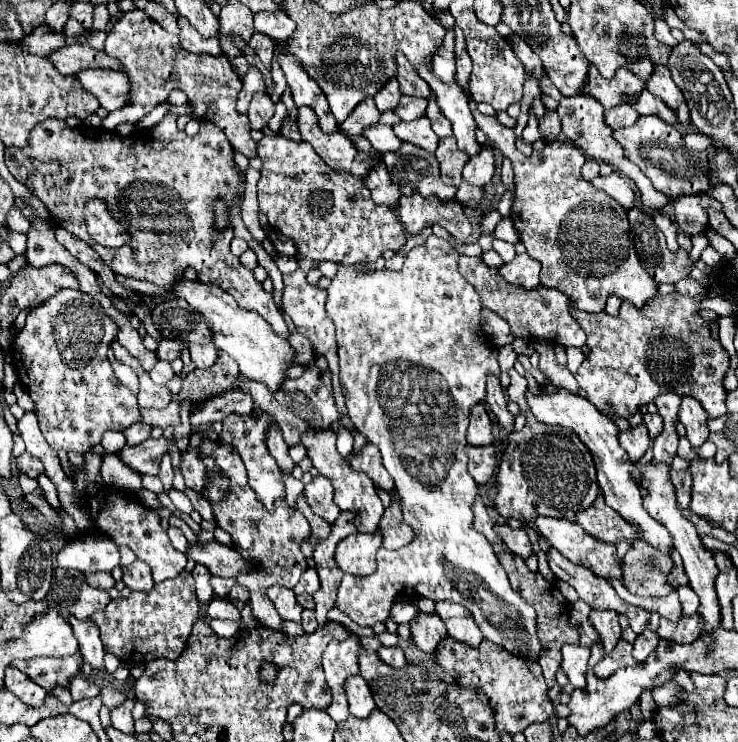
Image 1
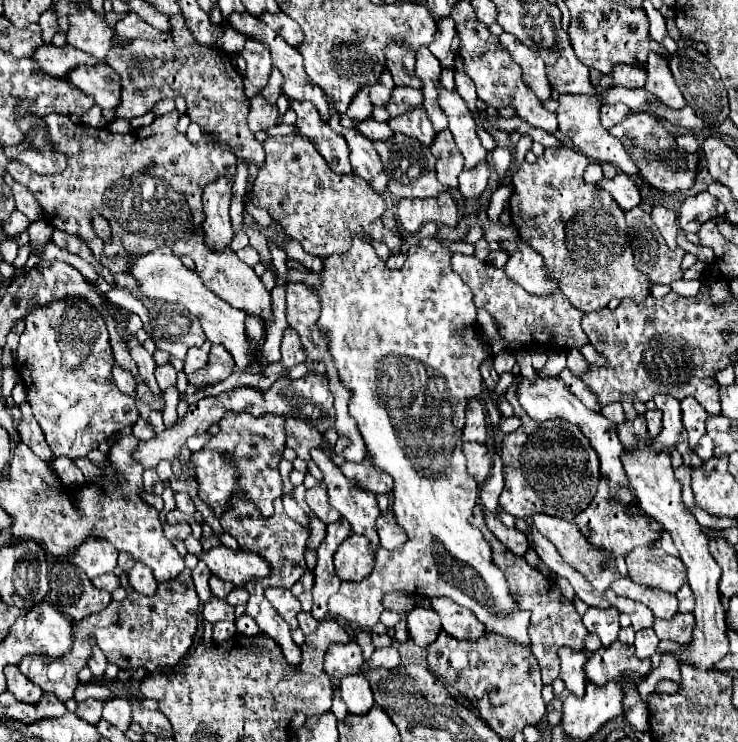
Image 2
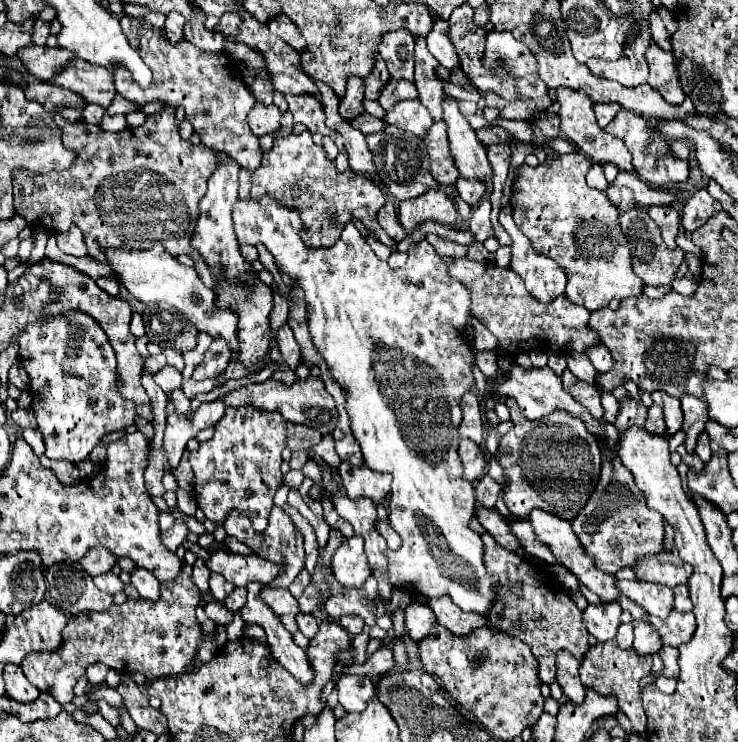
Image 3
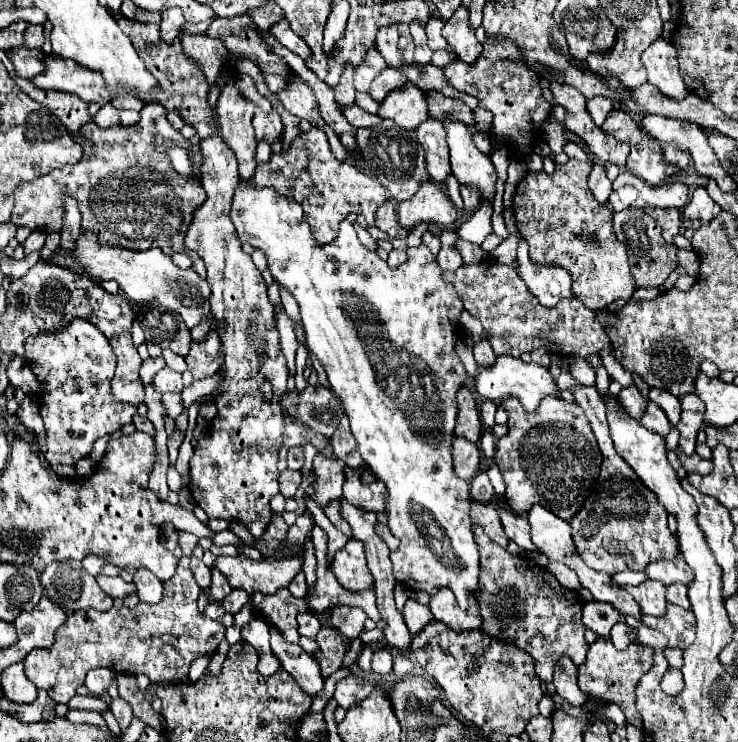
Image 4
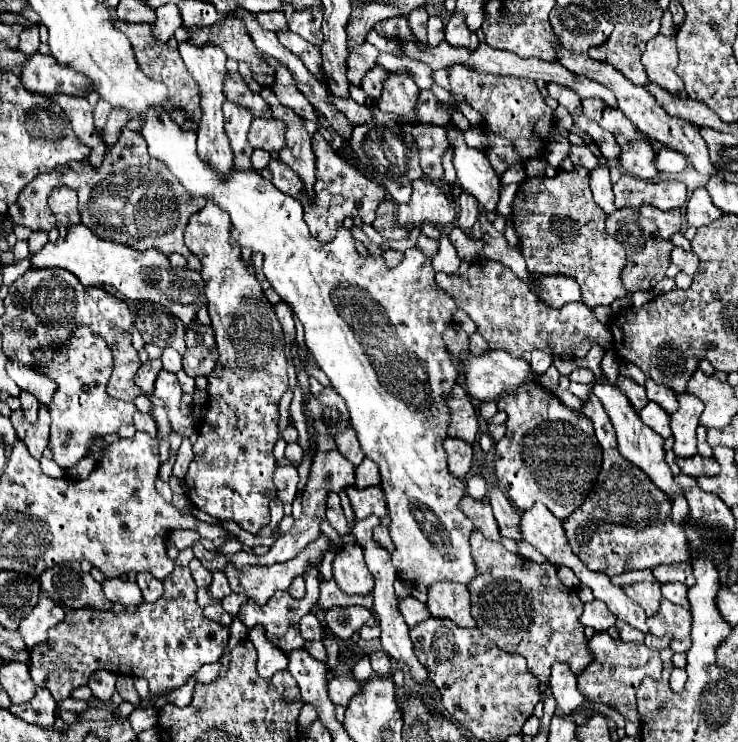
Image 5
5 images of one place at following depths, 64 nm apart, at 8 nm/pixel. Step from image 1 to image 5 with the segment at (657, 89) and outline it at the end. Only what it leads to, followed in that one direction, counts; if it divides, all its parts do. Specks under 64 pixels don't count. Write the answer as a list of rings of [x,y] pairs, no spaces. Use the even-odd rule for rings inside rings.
[[[658,34],[652,40],[648,40],[648,46],[642,52],[642,64],[648,72],[650,82],[656,82],[658,86],[664,86],[664,90],[672,92],[674,96],[686,98],[686,88],[680,76],[674,72],[678,64],[678,52],[674,36]]]

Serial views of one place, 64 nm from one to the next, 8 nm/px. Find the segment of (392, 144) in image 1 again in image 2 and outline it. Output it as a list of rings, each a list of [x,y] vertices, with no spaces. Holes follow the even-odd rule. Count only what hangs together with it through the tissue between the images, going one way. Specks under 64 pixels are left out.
[[[366,118],[366,120],[358,126],[358,130],[360,130],[366,138],[370,138],[370,140],[386,140],[386,138],[392,136],[392,130],[388,128],[388,124],[386,124],[386,122],[378,122],[378,120],[374,120],[374,118]]]

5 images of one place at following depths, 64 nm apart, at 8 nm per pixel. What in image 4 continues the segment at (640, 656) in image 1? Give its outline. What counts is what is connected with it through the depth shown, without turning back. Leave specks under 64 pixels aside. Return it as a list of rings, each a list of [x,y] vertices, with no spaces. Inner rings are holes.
[[[634,620],[630,624],[630,628],[638,630],[638,642],[644,646],[650,646],[650,648],[666,648],[668,646],[668,642],[664,640],[664,636],[660,636],[660,632],[656,632],[644,624],[638,624],[638,620]]]

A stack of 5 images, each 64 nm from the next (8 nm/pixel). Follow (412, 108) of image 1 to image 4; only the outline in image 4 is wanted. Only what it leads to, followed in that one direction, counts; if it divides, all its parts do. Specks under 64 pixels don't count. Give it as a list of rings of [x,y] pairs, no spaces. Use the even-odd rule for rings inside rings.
[[[384,68],[372,82],[372,88],[370,88],[370,96],[376,100],[376,102],[382,102],[384,96],[388,96],[390,90],[396,90],[398,86],[400,88],[406,88],[410,80],[406,76],[402,76],[400,72],[396,72],[394,68]]]

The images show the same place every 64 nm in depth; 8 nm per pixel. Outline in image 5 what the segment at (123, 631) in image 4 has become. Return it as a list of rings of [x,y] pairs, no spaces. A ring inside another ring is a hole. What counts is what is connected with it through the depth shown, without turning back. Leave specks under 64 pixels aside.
[[[192,548],[180,550],[172,574],[164,580],[164,594],[152,604],[138,606],[132,614],[96,612],[80,608],[50,628],[48,640],[32,648],[30,676],[36,686],[48,688],[60,702],[82,684],[88,684],[96,670],[108,670],[122,676],[148,680],[150,694],[160,696],[184,686],[204,664],[218,662],[230,638],[230,628],[208,620],[196,604],[196,584],[188,562],[194,558]]]

